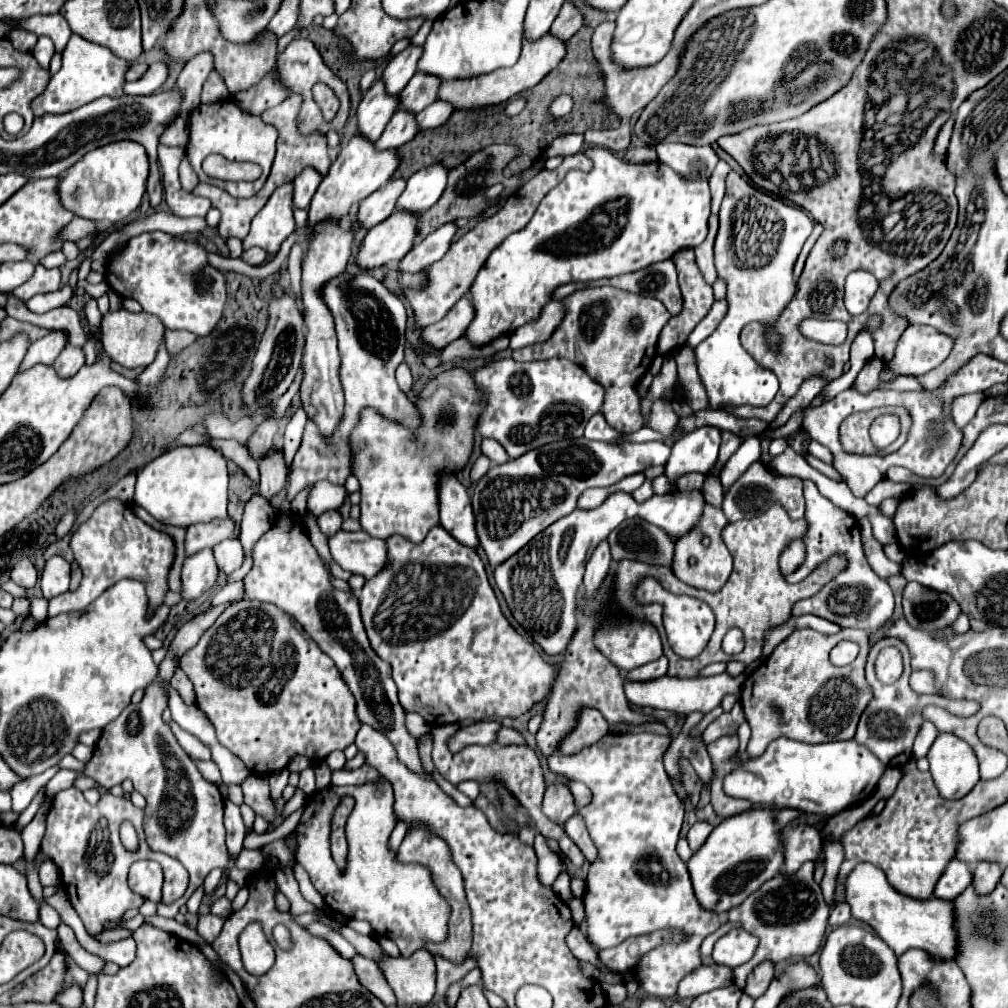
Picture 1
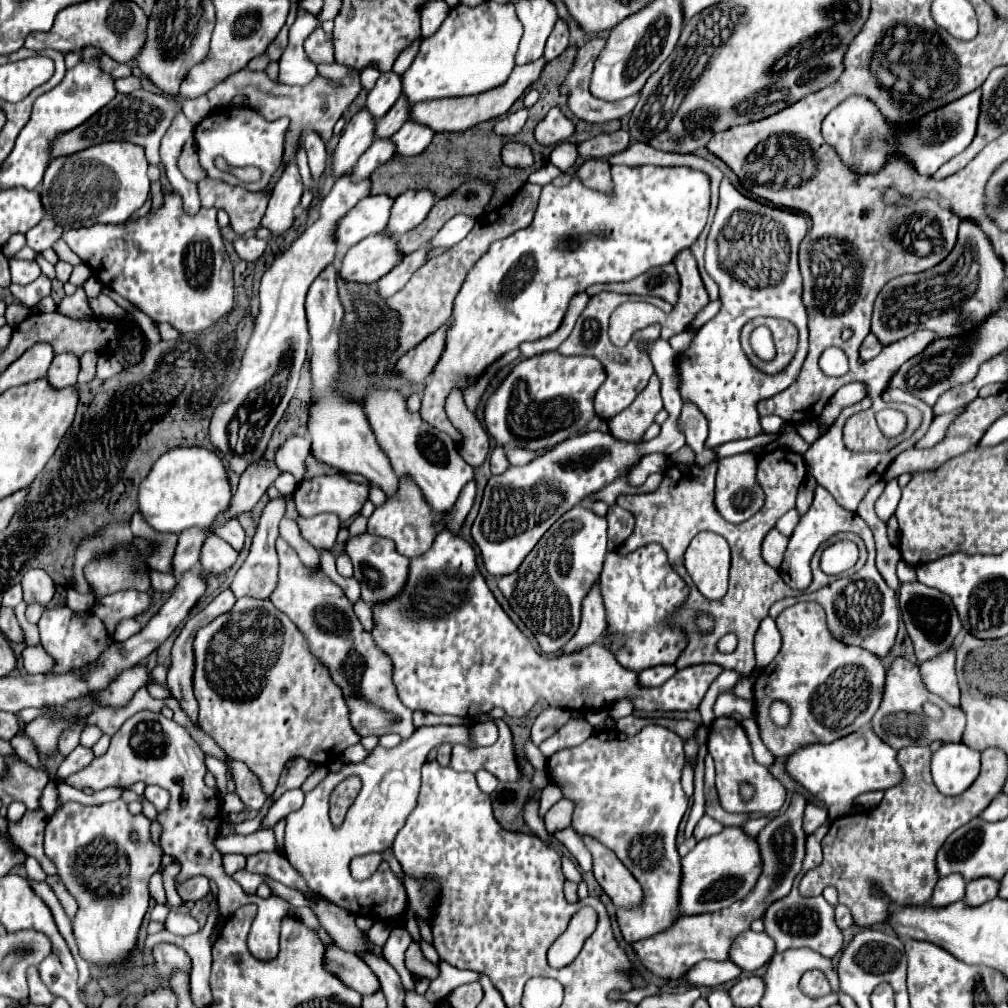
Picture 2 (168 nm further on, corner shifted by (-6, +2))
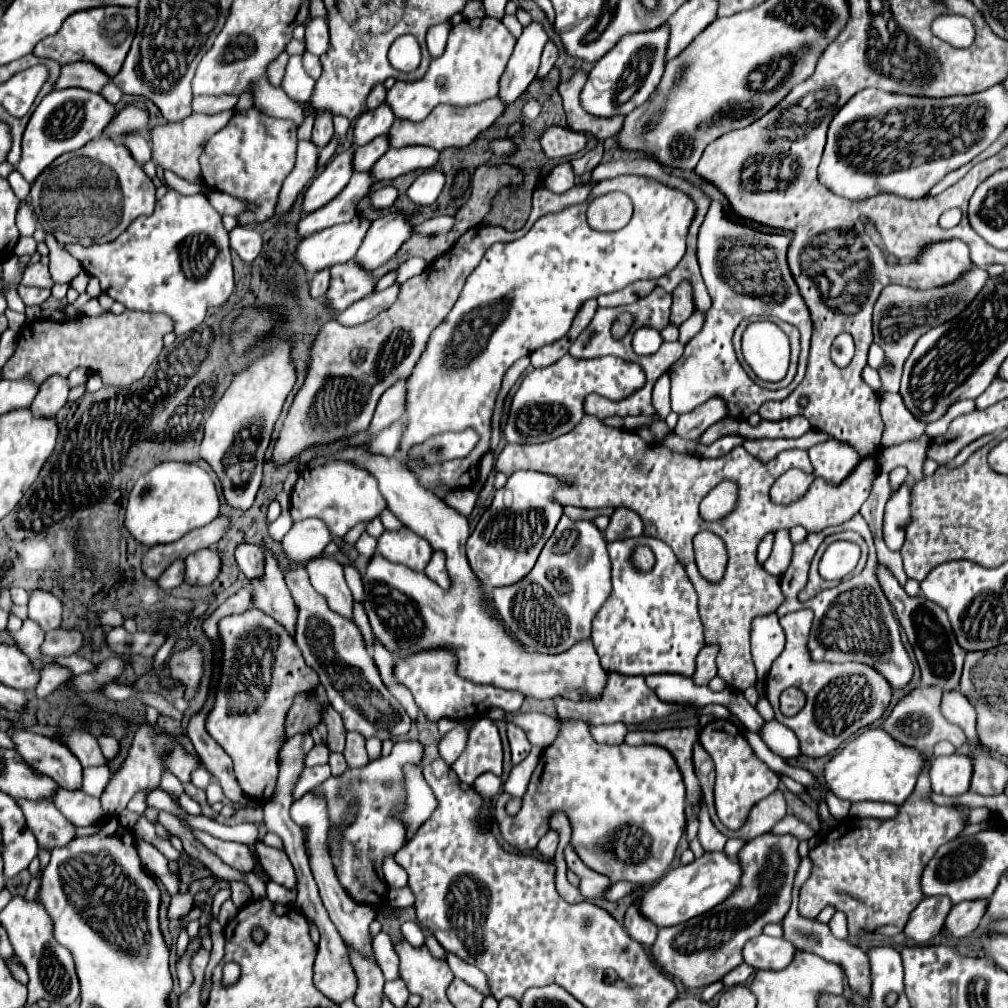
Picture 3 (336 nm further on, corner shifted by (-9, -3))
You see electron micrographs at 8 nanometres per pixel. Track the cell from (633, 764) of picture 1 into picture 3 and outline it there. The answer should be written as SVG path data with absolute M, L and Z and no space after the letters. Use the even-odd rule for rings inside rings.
M561 720L561 728L553 744L541 752L541 774L539 780L529 780L527 792L523 796L523 806L519 814L509 816L505 804L509 794L501 794L495 804L495 820L503 840L521 850L535 850L537 842L547 834L549 820L555 812L565 812L571 822L571 848L591 870L609 876L611 880L629 880L653 884L669 868L677 842L685 830L685 800L683 800L683 776L671 760L665 748L643 744L643 746L609 746L593 740L589 726L581 720Z

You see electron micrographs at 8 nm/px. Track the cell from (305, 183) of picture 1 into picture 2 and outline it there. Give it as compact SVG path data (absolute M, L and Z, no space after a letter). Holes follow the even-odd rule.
M310 133L304 141L306 145L306 153L308 153L308 165L310 165L310 171L312 171L312 177L318 181L322 175L324 175L324 169L326 169L326 161L328 161L328 153L326 153L326 147L324 147L324 141Z

